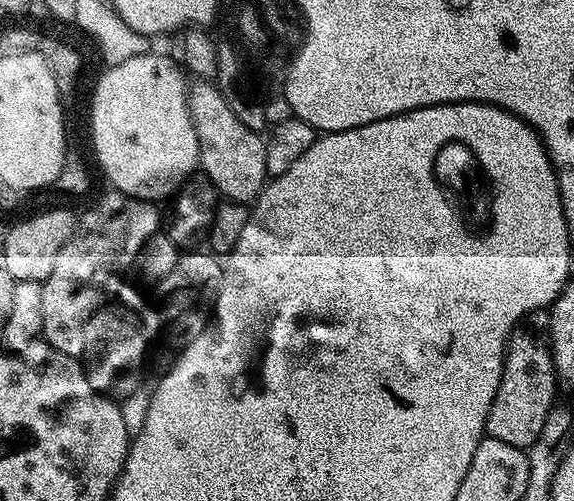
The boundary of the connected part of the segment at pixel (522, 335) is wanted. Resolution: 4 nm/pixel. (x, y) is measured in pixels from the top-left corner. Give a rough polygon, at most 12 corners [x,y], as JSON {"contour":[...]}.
{"contour":[[546,317],[505,346],[485,436],[528,450],[555,407]]}

